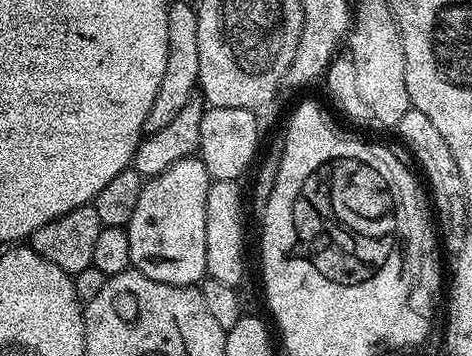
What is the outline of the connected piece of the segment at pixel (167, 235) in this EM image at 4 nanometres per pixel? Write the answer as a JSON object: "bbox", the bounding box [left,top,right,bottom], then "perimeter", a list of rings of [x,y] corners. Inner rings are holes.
{"bbox":[124,156,212,286],"perimeter":[[[201,156],[185,157],[168,167],[160,175],[149,178],[140,191],[136,211],[124,227],[128,231],[128,248],[132,250],[131,266],[148,279],[169,285],[197,286],[207,276],[206,272],[206,216],[208,215],[208,191],[212,178],[204,167]]]}

